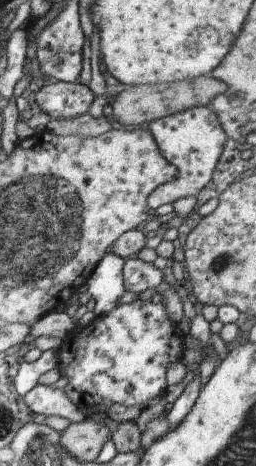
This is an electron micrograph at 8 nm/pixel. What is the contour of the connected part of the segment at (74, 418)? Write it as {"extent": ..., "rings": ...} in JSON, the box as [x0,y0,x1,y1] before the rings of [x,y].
{"extent":[23,384,86,424],"rings":[[[36,384],[26,395],[23,395],[23,398],[34,413],[45,417],[59,415],[66,417],[71,424],[86,419],[80,408],[66,397],[62,389]]]}

